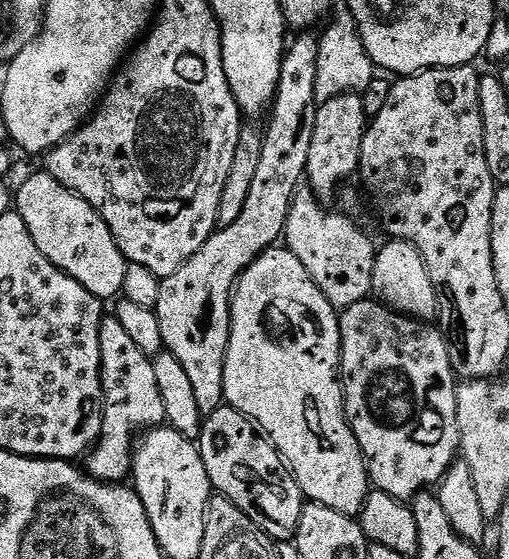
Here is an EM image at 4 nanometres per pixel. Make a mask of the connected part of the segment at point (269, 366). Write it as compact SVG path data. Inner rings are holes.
M286 245L270 246L243 271L242 276L237 279L237 285L231 295L231 335L225 356L223 396L226 405L232 406L237 412L241 412L246 418L251 419L265 437L275 445L275 451L283 458L287 471L297 480L307 502L325 504L325 508L333 508L333 512L358 516L363 510L369 493L369 479L367 464L364 462L363 453L357 444L357 436L352 432L351 425L347 422L347 409L343 406L340 352L341 332L339 331L339 314L335 306L329 304L329 300L325 300L321 288L317 288L317 284L311 279L309 272L305 272L305 264L301 264L301 260L297 260L297 256L293 256L293 252L287 249Z

